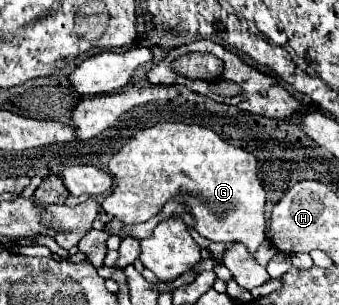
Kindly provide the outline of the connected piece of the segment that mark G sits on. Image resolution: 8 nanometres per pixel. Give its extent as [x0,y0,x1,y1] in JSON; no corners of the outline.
[101,123,265,253]

